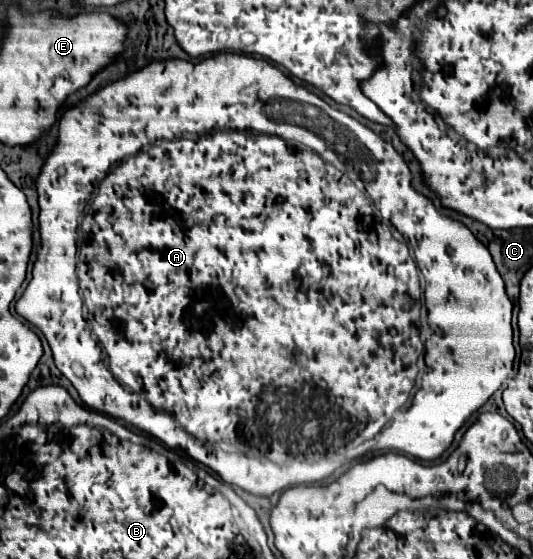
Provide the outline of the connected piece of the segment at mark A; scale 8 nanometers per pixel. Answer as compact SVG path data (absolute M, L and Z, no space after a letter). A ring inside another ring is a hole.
M216 53L216 55L210 55L210 57L204 57L204 59L202 59L202 61L200 61L200 63L190 63L190 61L184 61L184 59L162 59L162 61L152 61L152 63L148 63L148 65L146 65L146 67L142 67L142 69L136 69L136 71L130 71L130 73L126 73L126 75L124 75L124 77L122 77L122 79L118 79L118 81L114 81L114 83L110 83L110 85L106 85L106 87L102 87L102 89L98 89L98 91L96 91L96 93L92 93L92 95L88 95L88 97L86 97L86 101L80 101L80 103L76 103L76 105L74 105L74 107L72 107L72 109L68 109L68 111L66 111L66 113L64 113L64 115L62 115L62 119L60 119L60 125L58 125L58 139L56 139L56 145L54 145L54 149L52 149L52 151L50 151L50 155L48 155L48 159L46 159L46 161L44 161L44 165L42 165L42 169L40 169L40 175L38 175L38 179L36 179L36 189L38 189L38 203L40 203L40 217L38 217L38 223L40 223L40 247L38 247L38 253L36 253L36 263L34 263L34 269L32 269L32 281L30 281L30 283L28 283L28 287L26 287L26 291L24 291L24 293L22 293L22 297L20 297L20 299L18 299L18 301L16 301L16 313L18 313L18 315L22 315L22 317L24 317L24 319L26 319L26 321L28 321L28 323L32 323L32 325L34 325L34 327L38 327L38 329L40 329L40 331L42 331L42 335L44 335L44 337L46 337L46 339L48 339L48 345L50 345L50 349L52 349L52 355L54 355L54 363L56 363L56 367L58 367L58 369L60 369L60 373L62 373L62 375L64 375L64 377L66 377L66 379L68 379L68 381L70 381L70 383L72 383L72 385L74 385L74 389L76 389L76 391L78 391L78 395L80 395L80 399L82 399L82 403L84 403L84 405L86 405L86 407L90 407L90 409L94 409L94 411L100 411L100 413L106 413L106 415L110 415L110 417L114 417L114 419L120 419L120 421L124 421L124 423L130 423L130 425L132 425L132 427L136 427L136 429L138 429L138 431L142 431L142 433L150 433L150 435L152 435L152 437L156 437L156 439L158 439L158 441L162 441L162 443L166 443L166 445L168 445L168 447L170 447L170 449L182 449L182 451L184 451L184 453L186 453L186 455L190 455L190 457L192 457L192 459L194 459L194 461L198 461L198 463L202 463L202 465L206 465L206 467L210 467L210 469L212 469L212 471L214 471L214 473L218 473L218 475L220 475L220 479L222 479L222 481L224 481L224 483L230 483L230 485L236 485L236 487L240 487L240 489L244 489L244 491L248 491L248 493L252 493L252 495L260 495L260 497L272 497L272 495L274 495L274 493L278 493L278 491L282 491L282 489L288 489L288 487L312 487L312 485L313 485L313 483L320 483L320 481L324 481L324 479L328 479L328 477L330 477L330 475L332 475L332 473L334 473L334 469L340 469L340 467L342 467L342 465L344 465L344 463L346 463L346 461L352 461L352 459L356 459L356 457L360 457L360 455L364 455L364 453L366 453L366 451L356 451L356 449L358 449L358 447L360 447L360 445L362 445L362 443L366 443L366 441L368 441L368 437L376 437L376 433L380 433L380 431L382 431L382 429L384 429L384 427L388 427L388 425L390 425L390 421L392 421L392 417L396 417L396 411L400 411L400 407L402 407L402 405L404 405L404 403L406 403L406 401L408 401L408 397L410 397L410 393L412 393L412 389L414 389L414 387L416 387L416 377L418 377L418 367L416 367L416 361L418 361L418 357L420 357L420 353L422 353L422 351L424 351L424 345L426 345L426 355L424 355L424 361L426 361L426 371L424 371L424 373L422 373L422 383L420 383L420 389L418 389L418 391L416 391L416 397L414 397L414 403L412 403L412 405L410 405L410 409L408 409L408 411L404 411L404 413L402 413L402 421L394 421L394 423L392 423L392 425L390 425L390 427L388 427L388 429L384 429L384 431L382 431L382 433L380 433L380 435L378 435L378 443L376 443L376 445L374 445L374 447L372 447L372 449L370 449L370 451L376 451L376 449L378 449L378 451L392 451L392 449L394 449L394 451L398 451L398 453L406 453L406 455L412 455L412 457L416 457L416 459L422 459L422 461L434 461L434 459L438 459L438 457L442 457L442 455L444 455L444 451L446 451L446 449L448 449L448 447L450 447L450 445L452 445L452 441L454 441L454 435L456 435L456 433L458 433L458 429L460 429L460 427L462 427L462 425L464 425L464 423L466 423L466 421L468 421L468 419L470 419L470 417L472 417L472 413L476 413L476 411L478 411L478 409L480 409L480 407L482 407L482 405L484 405L484 403L486 403L486 401L488 401L488 399L490 399L490 397L492 397L492 395L494 395L494 393L496 393L496 391L498 391L498 389L500 389L500 385L502 385L502 383L504 383L504 381L506 381L506 377L508 377L508 375L510 375L510 373L512 373L512 365L514 365L514 345L512 345L512 325L510 325L510 317L512 317L512 301L510 301L510 299L508 299L508 295L506 295L506 289L504 289L504 281L502 281L502 277L500 277L500 273L498 273L498 271L496 271L496 265L494 265L494 261L492 261L492 255L490 255L490 253L488 253L488 249L486 249L486 247L484 247L484 245L482 245L482 243L480 243L480 241L478 241L478 239L476 239L476 237L474 237L474 233L472 233L472 231L470 231L470 229L468 229L468 227L464 227L464 225L462 225L462 223L458 223L458 221L454 221L454 219L448 219L448 217L444 217L444 215L442 215L442 213L440 213L440 209L436 209L436 205L434 205L434 203L432 203L432 201L430 201L430 199L428 199L428 197L424 197L424 195L420 195L420 193L418 193L418 191L416 191L416 189L414 189L414 187L412 187L412 185L410 185L410 183L408 183L408 181L412 181L412 173L410 173L410 169L408 169L408 165L406 165L406 161L404 161L404 159L402 159L402 155L398 155L398 153L396 153L396 151L394 151L394 147L392 147L392 145L390 145L390 143L386 143L386 141L382 141L382 139L380 139L380 137L378 137L378 135L376 135L376 133L374 133L374 131L372 131L372 129L368 129L368 127L366 127L366 125L362 125L362 123L360 123L360 121L356 121L356 119L354 119L354 117L350 117L350 115L346 115L346 113L342 113L342 111L334 111L334 109L332 109L332 105L328 105L328 107L326 107L326 109L330 109L330 111L326 111L326 109L324 109L324 105L328 105L328 103L326 103L326 101L324 101L324 99L320 99L320 97L318 97L318 95L316 95L316 93L312 93L312 91L308 91L308 89L304 89L304 86L302 86L302 85L298 85L298 84L296 84L296 83L295 83L295 82L294 82L294 81L292 81L292 79L290 79L290 77L286 77L286 75L284 75L284 73L282 73L282 71L278 71L278 69L276 69L276 67L272 67L272 65L270 65L270 63L268 63L268 61L264 61L264 59L262 59L262 57L248 57L248 55L240 55L240 53ZM94 189L96 189L96 195L94 195L94 197L92 197L92 201L90 201L90 207L88 207L88 209L84 209L84 205L86 205L86 199L88 199L88 197L90 197L90 195L92 195L92 191L94 191ZM418 269L420 269L420 271L422 271L422 275L424 275L424 279L426 279L426 293L424 293L424 299L426 299L426 307L428 307L428 321L430 321L430 335L428 335L428 337L426 337L426 341L424 341L424 343L422 343L422 339L420 339L420 297L422 297L422 291L420 291L420 275L418 275Z

